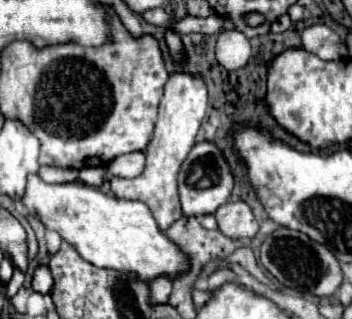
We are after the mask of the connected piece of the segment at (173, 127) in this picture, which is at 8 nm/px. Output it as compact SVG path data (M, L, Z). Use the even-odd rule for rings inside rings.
M182 72L172 74L166 82L164 98L162 98L160 108L158 108L158 122L156 122L154 138L148 144L148 150L144 150L144 154L146 154L144 172L132 180L126 180L126 178L112 178L110 180L112 192L118 198L140 200L140 202L148 204L148 208L152 210L152 214L162 230L166 230L170 224L174 224L178 218L182 218L176 176L178 176L182 162L186 160L188 152L194 146L196 132L200 128L202 118L206 116L206 106L208 106L208 90L206 90L206 84L200 76L182 74Z

